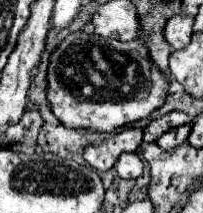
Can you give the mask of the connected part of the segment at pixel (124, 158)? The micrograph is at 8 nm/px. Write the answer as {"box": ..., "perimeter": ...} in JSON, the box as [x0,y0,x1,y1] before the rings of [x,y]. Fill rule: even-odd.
{"box":[114,154,144,178],"perimeter":[[[122,154],[114,166],[120,178],[138,178],[142,174],[142,168],[144,168],[144,162],[140,160],[138,154]]]}

